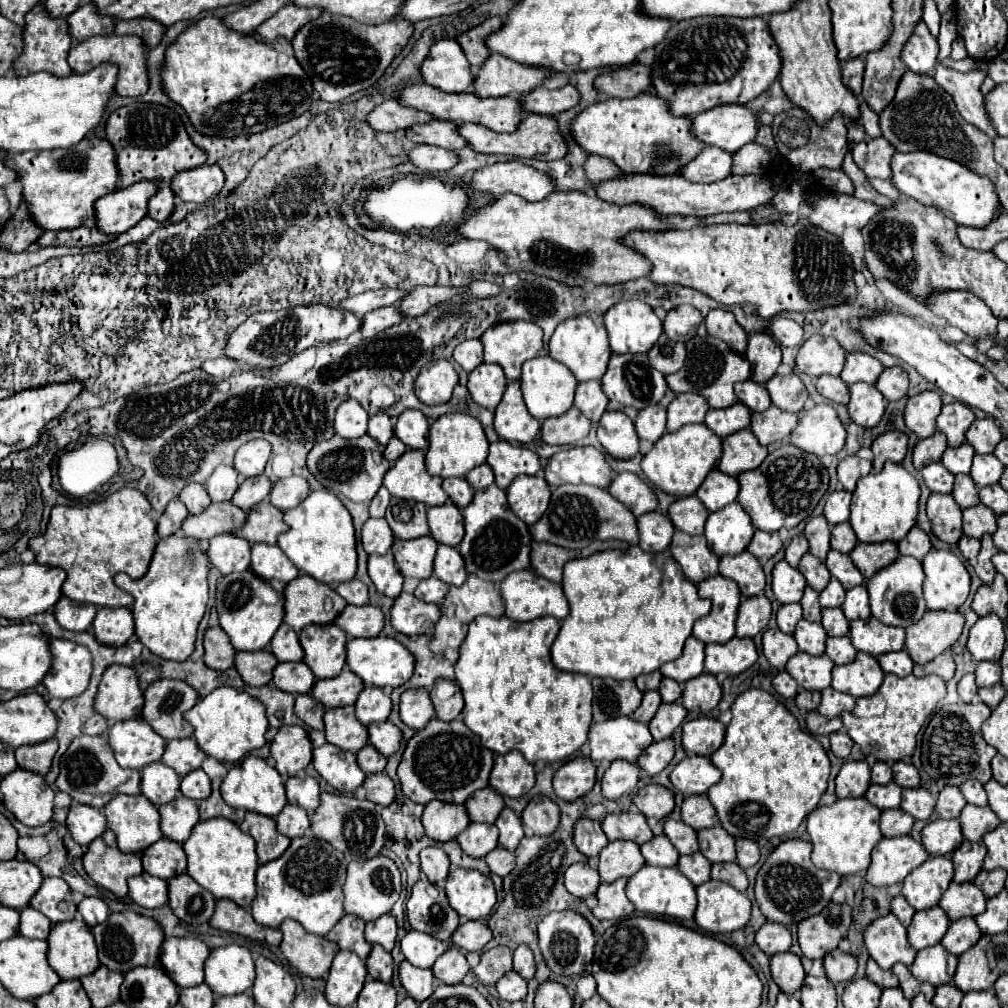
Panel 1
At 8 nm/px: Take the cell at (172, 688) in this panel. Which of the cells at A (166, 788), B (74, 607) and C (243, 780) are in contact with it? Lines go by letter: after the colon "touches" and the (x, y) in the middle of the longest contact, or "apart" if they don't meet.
A: apart
B: apart
C: apart

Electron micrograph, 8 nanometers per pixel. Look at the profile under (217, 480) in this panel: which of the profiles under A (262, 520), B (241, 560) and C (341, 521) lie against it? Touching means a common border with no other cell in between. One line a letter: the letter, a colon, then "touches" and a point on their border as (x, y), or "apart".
A: apart
B: apart
C: apart

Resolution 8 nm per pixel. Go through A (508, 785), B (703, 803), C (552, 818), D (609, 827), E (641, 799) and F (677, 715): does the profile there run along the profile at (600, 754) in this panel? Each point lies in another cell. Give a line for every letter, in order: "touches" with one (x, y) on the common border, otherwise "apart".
A: apart
B: apart
C: apart
D: apart
E: apart
F: touches (650, 733)

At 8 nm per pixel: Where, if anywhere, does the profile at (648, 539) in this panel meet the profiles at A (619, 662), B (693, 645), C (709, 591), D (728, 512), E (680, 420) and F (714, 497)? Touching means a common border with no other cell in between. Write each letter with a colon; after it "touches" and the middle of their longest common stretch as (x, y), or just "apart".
A: touches (649, 551)
B: apart
C: apart
D: apart
E: apart
F: apart

